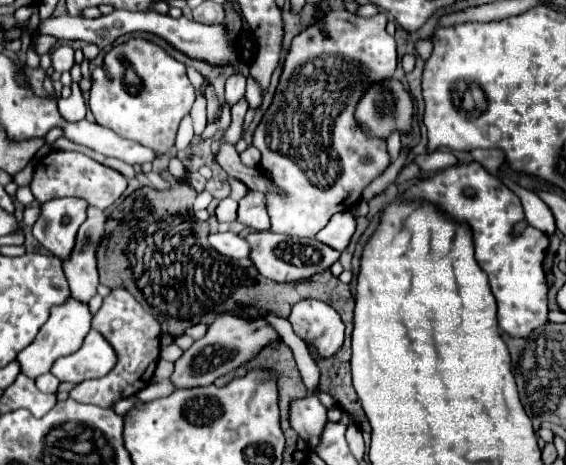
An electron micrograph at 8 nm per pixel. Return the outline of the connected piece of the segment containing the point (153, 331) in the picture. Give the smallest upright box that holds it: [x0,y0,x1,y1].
[70,289,160,407]

